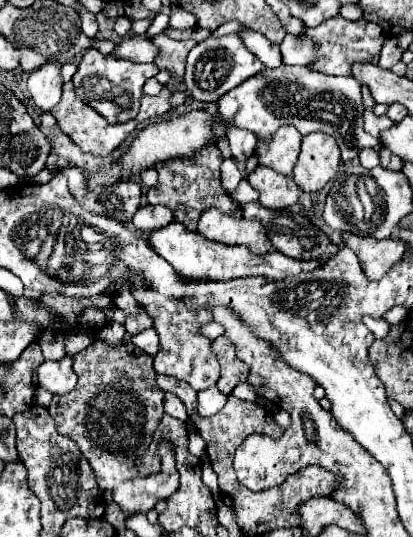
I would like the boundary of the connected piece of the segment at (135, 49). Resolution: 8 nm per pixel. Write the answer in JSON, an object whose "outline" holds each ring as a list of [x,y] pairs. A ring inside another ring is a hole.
{"outline":[[[136,35],[130,39],[120,39],[110,55],[116,55],[116,59],[128,59],[132,63],[152,63],[156,47],[150,43],[148,37]]]}

